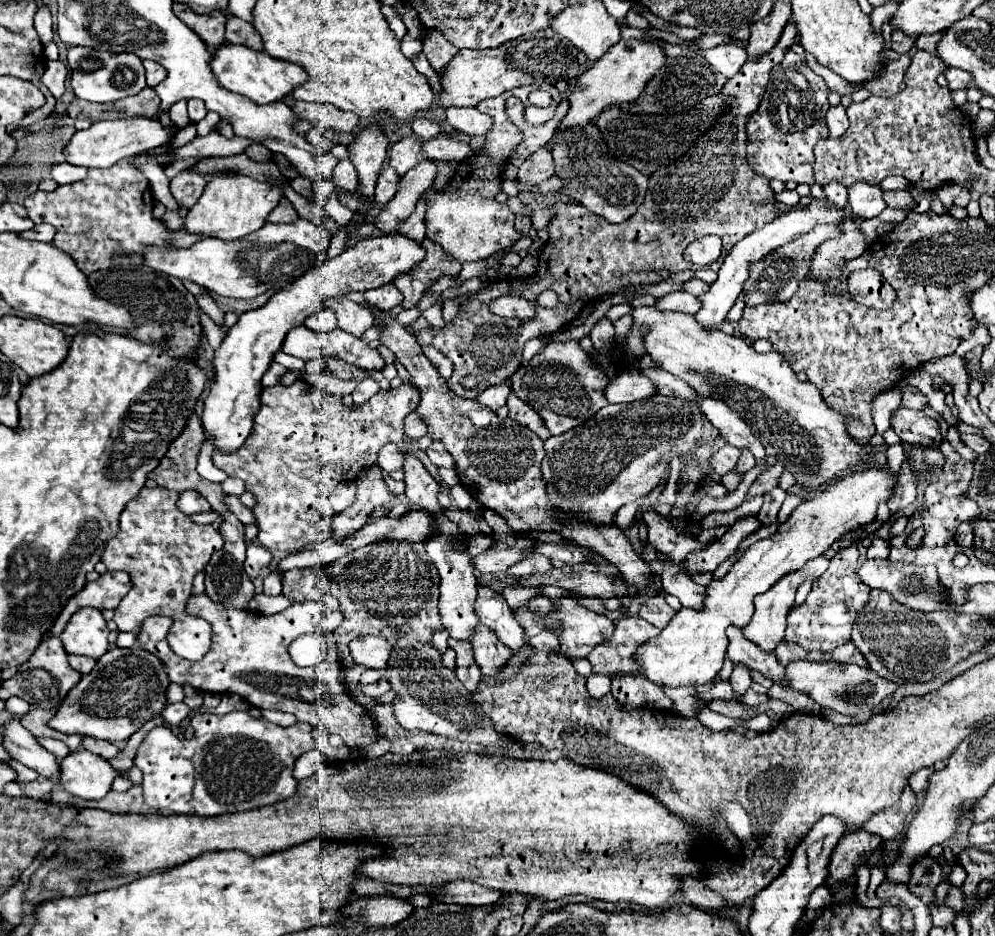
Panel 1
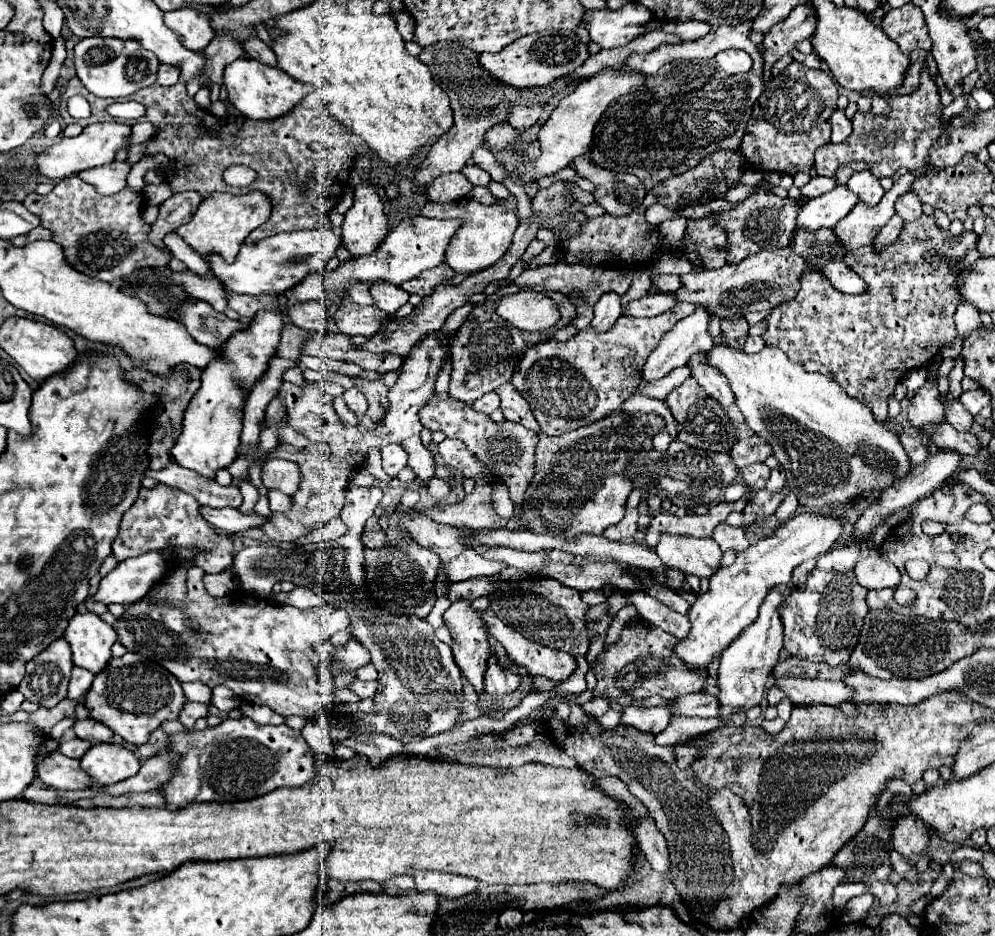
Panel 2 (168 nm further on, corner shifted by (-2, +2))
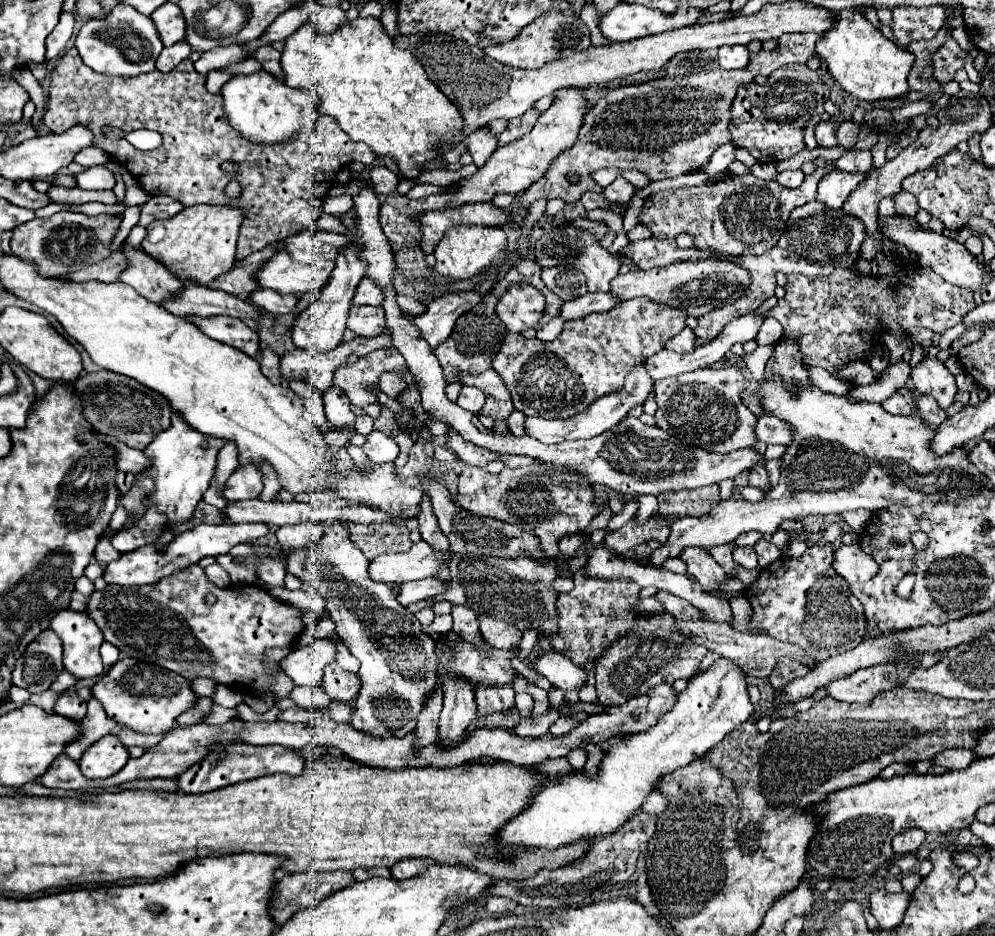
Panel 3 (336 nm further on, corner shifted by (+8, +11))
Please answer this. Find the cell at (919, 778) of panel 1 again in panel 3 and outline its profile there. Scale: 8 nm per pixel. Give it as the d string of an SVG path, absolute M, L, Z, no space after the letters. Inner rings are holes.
M943 750L935 756L935 766L943 766L947 770L961 770L967 768L973 760L979 756L973 756L973 750Z

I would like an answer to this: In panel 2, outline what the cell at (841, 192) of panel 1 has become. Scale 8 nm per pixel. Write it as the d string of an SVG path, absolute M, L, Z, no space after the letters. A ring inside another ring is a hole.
M813 177L805 187L801 187L801 195L817 197L817 195L823 195L823 193L835 189L835 187L837 187L837 181L831 177Z

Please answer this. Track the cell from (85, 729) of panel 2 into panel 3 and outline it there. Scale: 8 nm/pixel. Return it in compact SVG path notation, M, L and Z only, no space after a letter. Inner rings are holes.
M69 690L69 692L65 692L57 698L53 710L55 710L55 714L61 714L65 718L71 718L71 720L79 722L87 714L87 702L81 700L75 690Z

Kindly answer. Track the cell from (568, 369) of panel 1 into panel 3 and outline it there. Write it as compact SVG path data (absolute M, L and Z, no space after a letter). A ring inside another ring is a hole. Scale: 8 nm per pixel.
M633 298L619 302L609 312L565 322L553 342L509 334L491 366L511 392L515 410L541 418L569 418L583 412L597 398L619 392L629 368L657 354L669 338L683 330L685 318L685 310Z

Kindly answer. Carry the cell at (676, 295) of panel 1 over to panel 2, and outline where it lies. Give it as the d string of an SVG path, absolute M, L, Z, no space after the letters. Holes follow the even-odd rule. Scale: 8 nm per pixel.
M655 293L655 295L645 295L637 301L631 301L627 307L627 315L633 317L655 317L671 307L675 307L679 301L671 297L671 293Z

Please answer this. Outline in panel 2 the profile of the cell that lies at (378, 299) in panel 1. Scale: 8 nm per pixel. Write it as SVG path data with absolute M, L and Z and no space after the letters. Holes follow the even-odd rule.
M391 283L371 285L369 293L371 293L375 305L377 305L379 309L383 309L385 313L389 313L389 315L393 315L393 313L395 313L401 305L405 305L407 299L409 299L409 295L407 295L401 287L391 285Z

